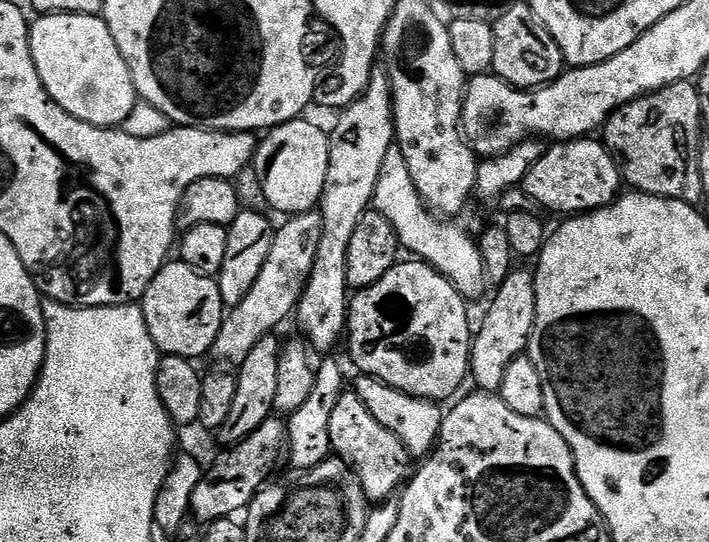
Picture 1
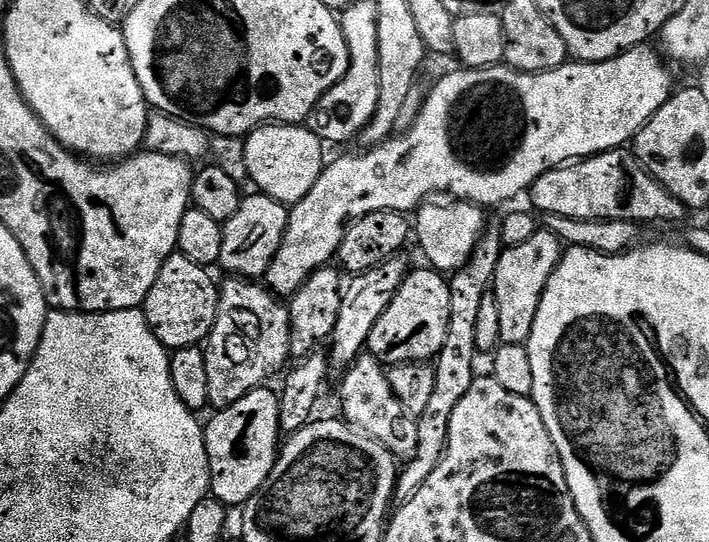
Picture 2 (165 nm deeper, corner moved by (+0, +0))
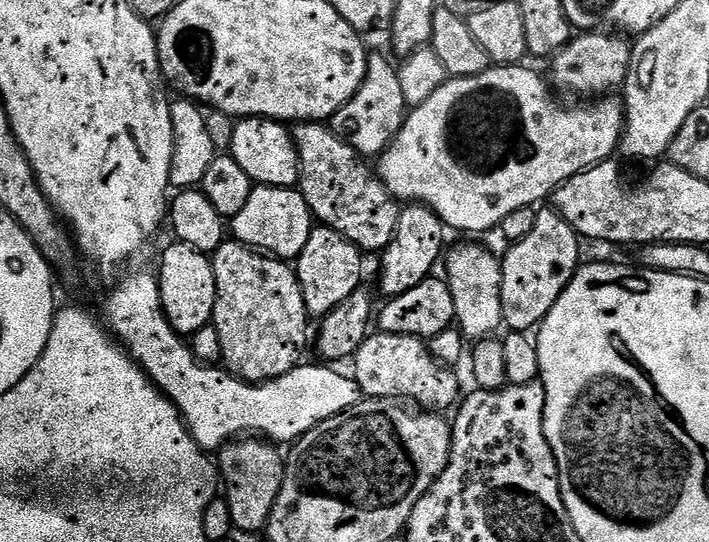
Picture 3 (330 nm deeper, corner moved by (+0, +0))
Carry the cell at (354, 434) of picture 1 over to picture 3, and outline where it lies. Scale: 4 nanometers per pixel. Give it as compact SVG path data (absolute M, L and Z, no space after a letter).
M373 331L356 351L355 364L357 386L365 397L374 400L413 400L416 403L413 405L421 409L444 414L447 408L455 409L462 396L460 380L452 373L455 371L442 361L435 360L427 343L419 336Z

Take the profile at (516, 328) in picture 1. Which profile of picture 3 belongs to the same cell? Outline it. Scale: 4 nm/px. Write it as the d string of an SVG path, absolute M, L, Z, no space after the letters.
M537 211L534 230L515 241L502 256L502 314L504 324L514 332L531 333L544 321L582 263L581 237L558 213L547 211Z

